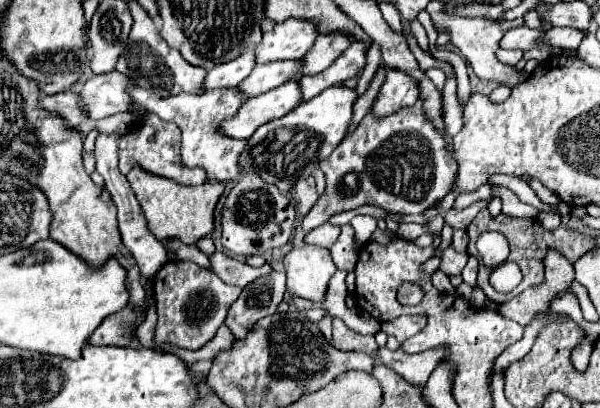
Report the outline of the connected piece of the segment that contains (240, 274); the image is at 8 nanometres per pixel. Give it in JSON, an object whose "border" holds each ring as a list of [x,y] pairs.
{"border":[[[215,252],[209,256],[211,260],[211,270],[227,284],[233,284],[233,286],[239,286],[239,288],[245,288],[249,282],[253,282],[255,278],[259,276],[267,276],[273,268],[271,264],[263,264],[261,268],[253,268],[245,262],[239,262],[239,260],[233,260],[229,256],[225,256],[223,252]]]}

